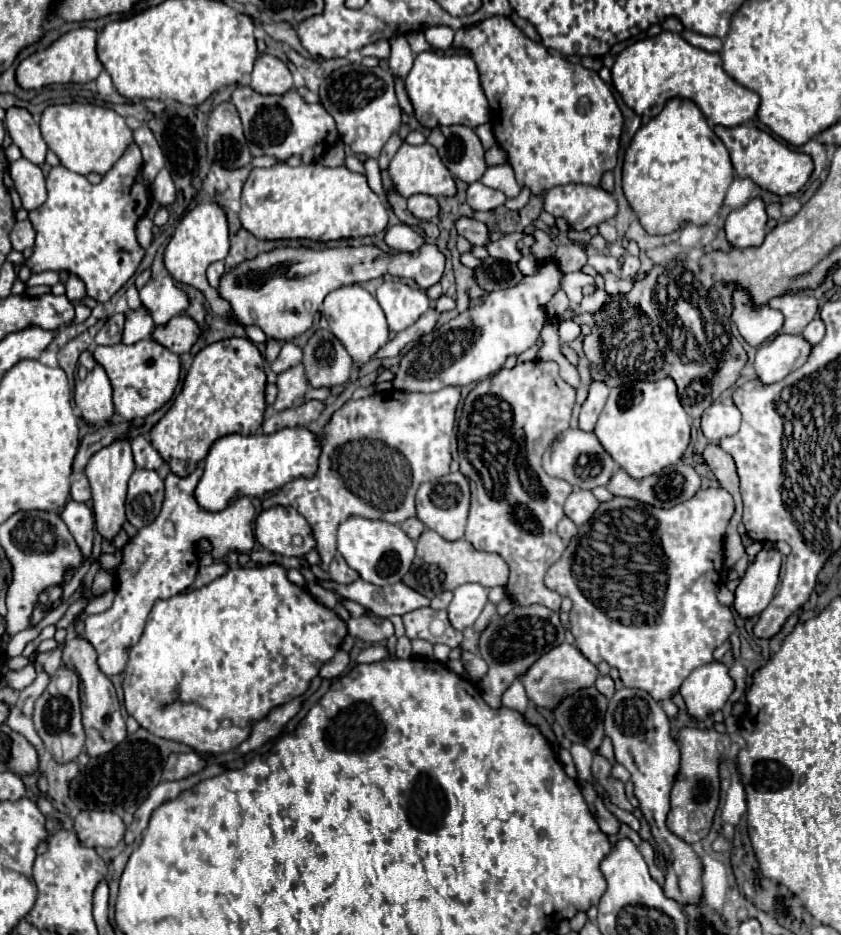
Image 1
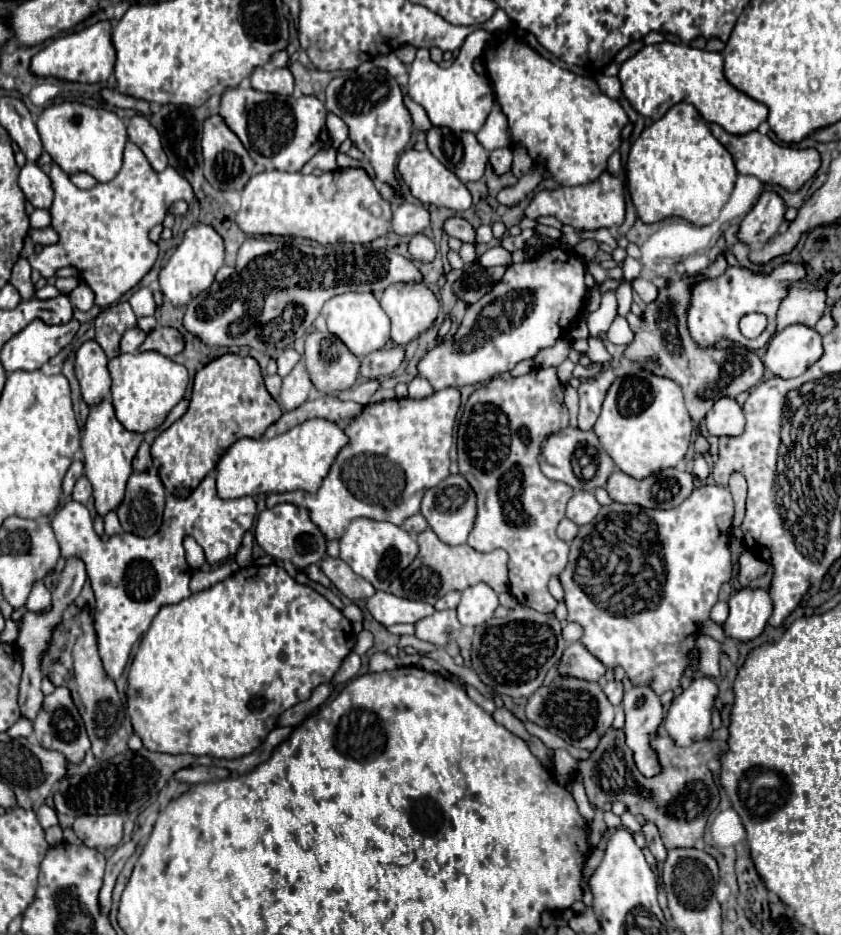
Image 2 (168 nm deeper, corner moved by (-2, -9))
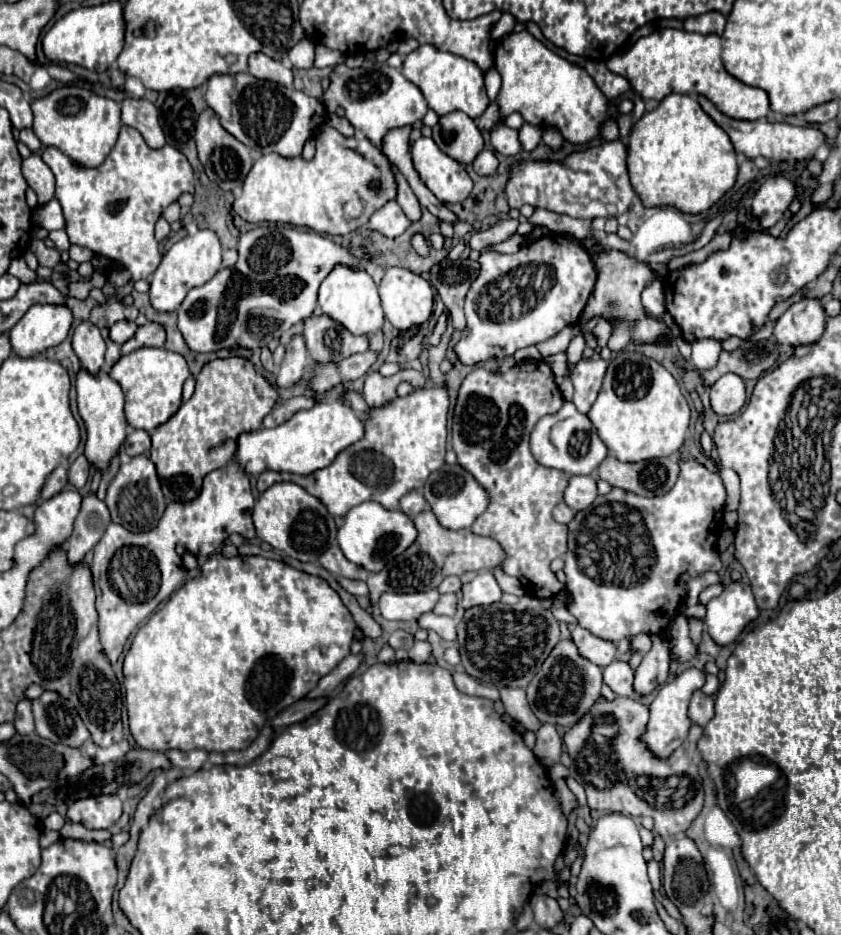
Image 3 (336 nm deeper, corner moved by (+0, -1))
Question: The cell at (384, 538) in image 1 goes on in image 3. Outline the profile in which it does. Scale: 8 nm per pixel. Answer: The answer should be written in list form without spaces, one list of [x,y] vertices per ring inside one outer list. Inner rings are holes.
[[[365,501],[353,507],[345,515],[345,523],[337,533],[337,541],[343,555],[351,563],[361,565],[363,569],[373,573],[381,571],[391,559],[401,555],[415,539],[417,539],[417,529],[403,511],[387,511],[375,501]]]

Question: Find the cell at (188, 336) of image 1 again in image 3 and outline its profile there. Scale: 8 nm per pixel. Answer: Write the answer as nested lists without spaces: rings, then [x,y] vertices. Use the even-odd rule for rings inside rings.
[[[145,323],[143,327],[137,329],[137,333],[121,347],[121,351],[127,355],[135,349],[141,349],[141,347],[163,347],[165,345],[165,329],[163,325],[157,325],[157,323]]]

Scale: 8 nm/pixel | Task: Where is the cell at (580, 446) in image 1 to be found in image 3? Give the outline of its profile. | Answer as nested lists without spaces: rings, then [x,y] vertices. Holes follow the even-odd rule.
[[[567,401],[557,413],[547,415],[537,423],[535,431],[531,433],[531,453],[545,467],[561,469],[567,475],[591,475],[607,457],[609,449],[599,439],[589,417],[579,413],[575,405]]]

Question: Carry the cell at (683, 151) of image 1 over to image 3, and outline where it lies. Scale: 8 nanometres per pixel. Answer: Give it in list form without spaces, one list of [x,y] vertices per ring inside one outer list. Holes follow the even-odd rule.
[[[671,93],[633,125],[627,169],[645,207],[671,205],[681,213],[703,213],[735,185],[737,155],[727,133],[701,109],[695,97]]]

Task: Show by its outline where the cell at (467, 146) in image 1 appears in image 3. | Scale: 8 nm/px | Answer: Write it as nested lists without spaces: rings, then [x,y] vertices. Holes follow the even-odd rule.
[[[461,111],[439,117],[439,123],[433,127],[433,141],[445,155],[463,165],[473,163],[473,159],[483,151],[481,131],[475,121]]]

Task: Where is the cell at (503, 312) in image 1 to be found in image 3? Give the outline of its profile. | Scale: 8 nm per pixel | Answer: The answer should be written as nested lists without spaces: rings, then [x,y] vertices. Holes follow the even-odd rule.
[[[543,235],[527,243],[513,255],[503,255],[497,251],[483,251],[479,257],[479,263],[481,263],[481,273],[473,281],[465,297],[467,325],[461,331],[461,339],[455,345],[455,353],[459,361],[469,367],[485,363],[487,359],[493,359],[493,357],[503,359],[507,355],[513,355],[519,349],[537,345],[557,335],[567,325],[575,325],[581,317],[581,311],[597,279],[593,259],[587,253],[587,249],[577,241],[565,239],[563,235],[555,235],[555,237]]]

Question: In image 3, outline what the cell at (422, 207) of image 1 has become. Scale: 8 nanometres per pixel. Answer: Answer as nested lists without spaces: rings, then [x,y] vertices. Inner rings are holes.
[[[389,201],[385,203],[379,211],[375,211],[367,223],[369,229],[375,229],[379,233],[383,233],[385,237],[397,237],[401,233],[405,233],[405,229],[411,225],[411,221],[405,217],[405,213],[401,213],[401,205],[397,205],[397,201]]]

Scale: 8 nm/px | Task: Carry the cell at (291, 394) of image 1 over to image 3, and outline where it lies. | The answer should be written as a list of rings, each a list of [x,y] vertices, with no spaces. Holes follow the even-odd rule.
[[[293,337],[287,345],[285,359],[277,373],[277,387],[293,387],[303,379],[303,373],[307,369],[309,355],[305,349],[305,341],[301,337]]]

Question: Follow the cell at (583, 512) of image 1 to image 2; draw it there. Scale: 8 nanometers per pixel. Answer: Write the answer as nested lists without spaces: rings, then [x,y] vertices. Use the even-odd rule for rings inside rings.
[[[577,491],[571,501],[567,503],[567,517],[575,521],[577,525],[591,523],[593,517],[599,513],[601,505],[597,503],[595,495],[591,491]]]

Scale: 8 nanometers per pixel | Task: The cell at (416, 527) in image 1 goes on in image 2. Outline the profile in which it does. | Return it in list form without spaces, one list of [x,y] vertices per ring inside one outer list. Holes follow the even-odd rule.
[[[415,513],[415,515],[405,519],[403,529],[407,529],[409,533],[421,533],[423,529],[427,529],[427,521],[425,521],[425,517],[421,513]]]

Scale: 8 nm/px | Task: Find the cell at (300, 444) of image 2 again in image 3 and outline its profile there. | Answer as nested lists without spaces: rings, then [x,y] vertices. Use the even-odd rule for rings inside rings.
[[[323,401],[307,411],[295,413],[279,427],[241,433],[237,441],[235,461],[245,469],[247,475],[261,475],[263,471],[309,475],[317,469],[327,467],[337,457],[337,453],[359,441],[363,433],[363,423],[357,419],[349,405],[341,401]]]

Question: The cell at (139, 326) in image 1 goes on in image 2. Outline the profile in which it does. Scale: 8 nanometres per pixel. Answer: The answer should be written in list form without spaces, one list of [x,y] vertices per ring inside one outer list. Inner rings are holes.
[[[139,327],[135,329],[127,329],[121,337],[121,343],[119,343],[119,353],[135,353],[139,349],[139,345],[145,341],[147,333],[143,333]]]

